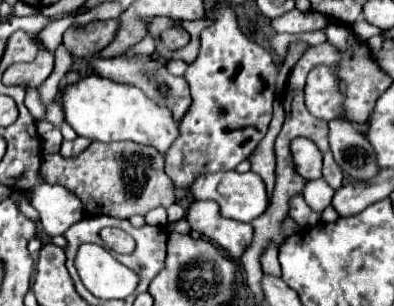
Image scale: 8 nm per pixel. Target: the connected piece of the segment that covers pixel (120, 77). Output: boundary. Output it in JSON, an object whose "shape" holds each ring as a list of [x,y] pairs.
{"shape":[[[94,56],[94,58],[90,58],[90,64],[104,78],[118,80],[118,82],[124,82],[124,84],[130,84],[130,86],[138,86],[148,98],[152,98],[160,106],[168,106],[172,110],[172,114],[174,114],[176,120],[182,120],[182,116],[186,114],[186,110],[192,104],[192,98],[190,98],[190,90],[188,90],[186,80],[168,74],[166,66],[162,62],[158,62],[158,60],[154,60],[154,58],[148,58],[148,56],[136,56],[136,58],[120,56],[120,58],[106,60],[106,58]]]}

